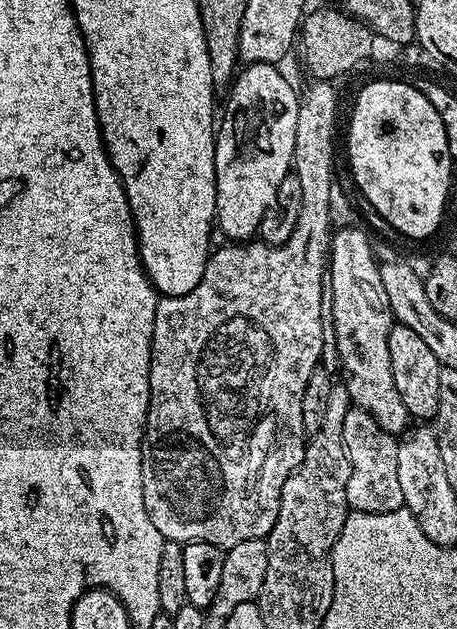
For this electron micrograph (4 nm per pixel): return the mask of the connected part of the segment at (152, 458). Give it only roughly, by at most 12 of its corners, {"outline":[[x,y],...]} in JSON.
{"outline":[[335,91],[287,243],[216,246],[153,321],[143,496],[266,540],[323,355]]}

